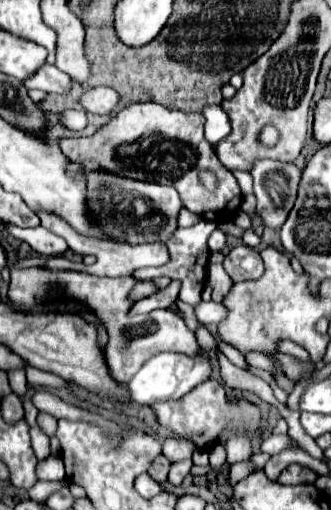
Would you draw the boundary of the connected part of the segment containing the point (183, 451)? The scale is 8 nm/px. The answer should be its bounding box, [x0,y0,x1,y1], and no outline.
[163,437,195,461]

